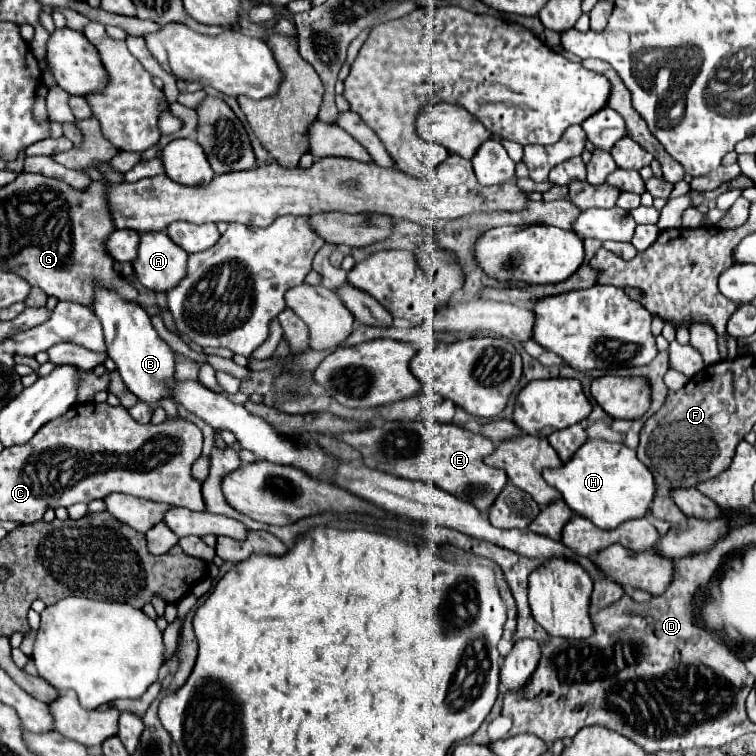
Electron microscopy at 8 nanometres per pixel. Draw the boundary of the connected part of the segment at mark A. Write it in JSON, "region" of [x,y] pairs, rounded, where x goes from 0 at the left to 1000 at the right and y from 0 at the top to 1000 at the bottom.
{"region":[[[220,307],[188,310],[175,352],[188,378],[201,386],[222,386],[249,360],[249,333],[233,325]]]}

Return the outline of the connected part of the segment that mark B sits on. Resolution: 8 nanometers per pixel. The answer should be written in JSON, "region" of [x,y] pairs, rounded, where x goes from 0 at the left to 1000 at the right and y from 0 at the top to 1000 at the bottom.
{"region":[[[127,376],[124,381],[122,410],[127,421],[135,426],[143,471],[153,479],[153,489],[159,492],[164,508],[188,532],[196,532],[201,540],[206,540],[204,532],[209,532],[217,524],[225,524],[220,505],[230,500],[230,466],[209,444],[196,413],[183,399],[169,399],[159,392],[159,386],[132,376]]]}

